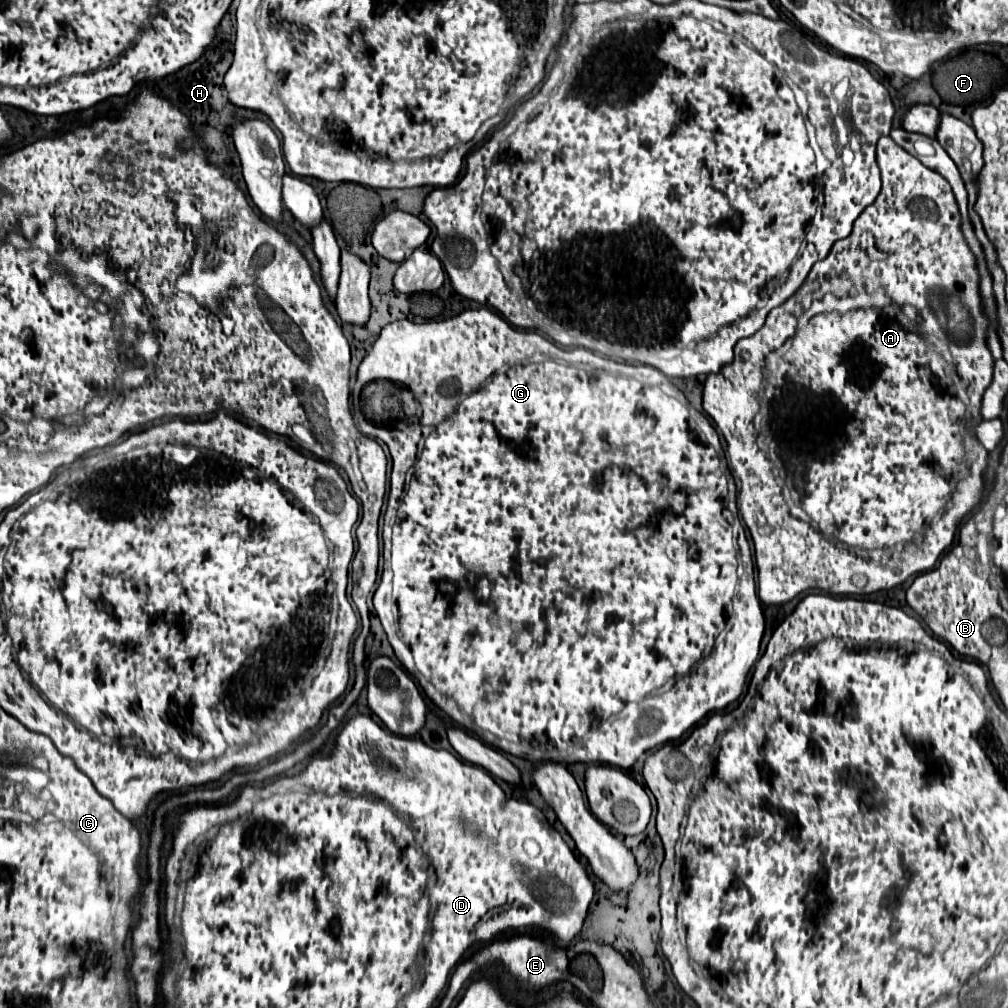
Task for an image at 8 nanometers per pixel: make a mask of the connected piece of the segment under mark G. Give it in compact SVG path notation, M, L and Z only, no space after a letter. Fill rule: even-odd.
M488 308L466 310L448 320L428 320L422 324L398 320L382 328L380 336L358 366L358 384L354 388L354 424L362 434L382 440L388 446L394 462L382 536L384 570L380 586L374 594L374 608L398 660L414 678L418 678L428 698L454 722L468 728L470 732L474 724L476 734L482 740L514 756L524 756L532 762L586 762L628 770L644 752L680 738L688 728L696 726L710 712L724 710L728 704L738 700L746 684L746 674L760 656L766 616L764 606L756 594L753 556L748 540L744 539L745 527L740 524L738 516L734 524L728 520L729 506L735 509L731 509L732 513L738 514L737 489L715 428L679 389L670 385L670 376L664 372L654 374L652 380L656 384L650 384L642 378L636 378L636 374L630 376L628 368L626 374L610 372L608 360L620 366L632 366L632 370L638 366L644 370L646 366L648 374L644 376L652 376L650 368L654 366L650 364L616 360L614 356L610 358L582 346L572 348L557 345L536 330L512 328L502 316ZM374 380L416 386L414 400L420 402L422 408L418 424L398 428L394 424L384 426L384 422L368 418L362 412L360 390L364 384ZM409 471L413 473L412 480L406 494L402 495L404 476ZM388 598L392 606L398 608L398 624L388 608Z

